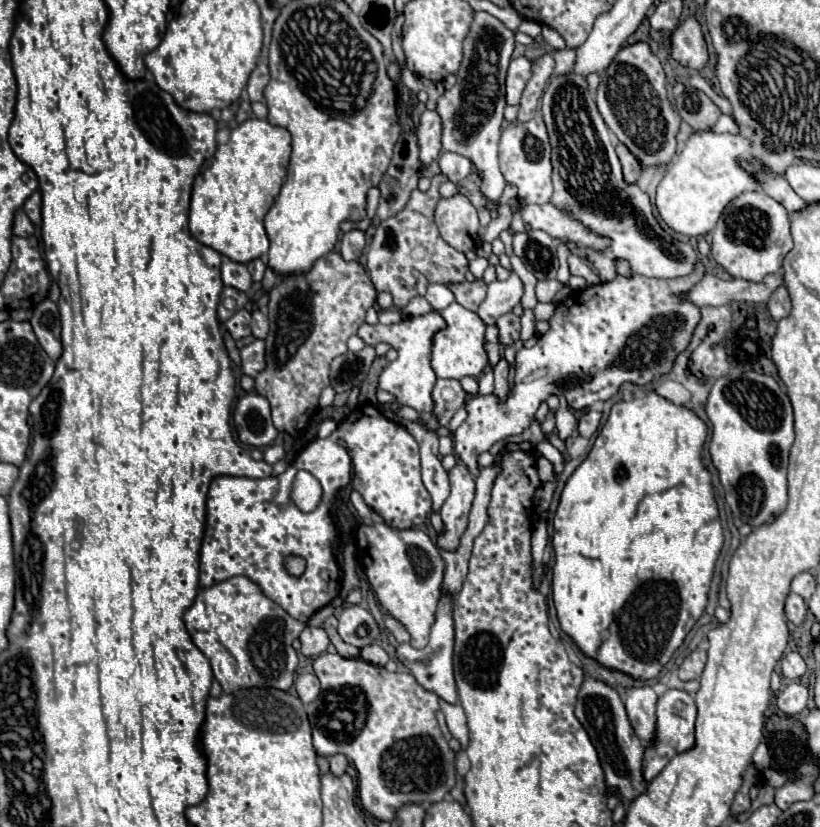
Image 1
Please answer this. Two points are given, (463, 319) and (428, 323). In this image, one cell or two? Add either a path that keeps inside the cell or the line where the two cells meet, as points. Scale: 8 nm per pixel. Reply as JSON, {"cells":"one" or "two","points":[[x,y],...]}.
{"cells":"two","points":[[437,379],[431,361],[433,337],[436,335],[436,332],[440,332],[441,329],[446,327],[444,317],[440,314],[440,311]]}

